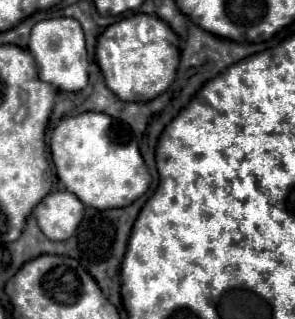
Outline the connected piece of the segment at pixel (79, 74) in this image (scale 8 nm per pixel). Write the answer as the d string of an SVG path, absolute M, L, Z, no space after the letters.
M57 17L39 21L31 29L29 39L29 51L33 53L37 65L39 65L39 79L45 83L51 83L59 91L81 91L87 87L87 51L85 51L85 37L79 21Z

